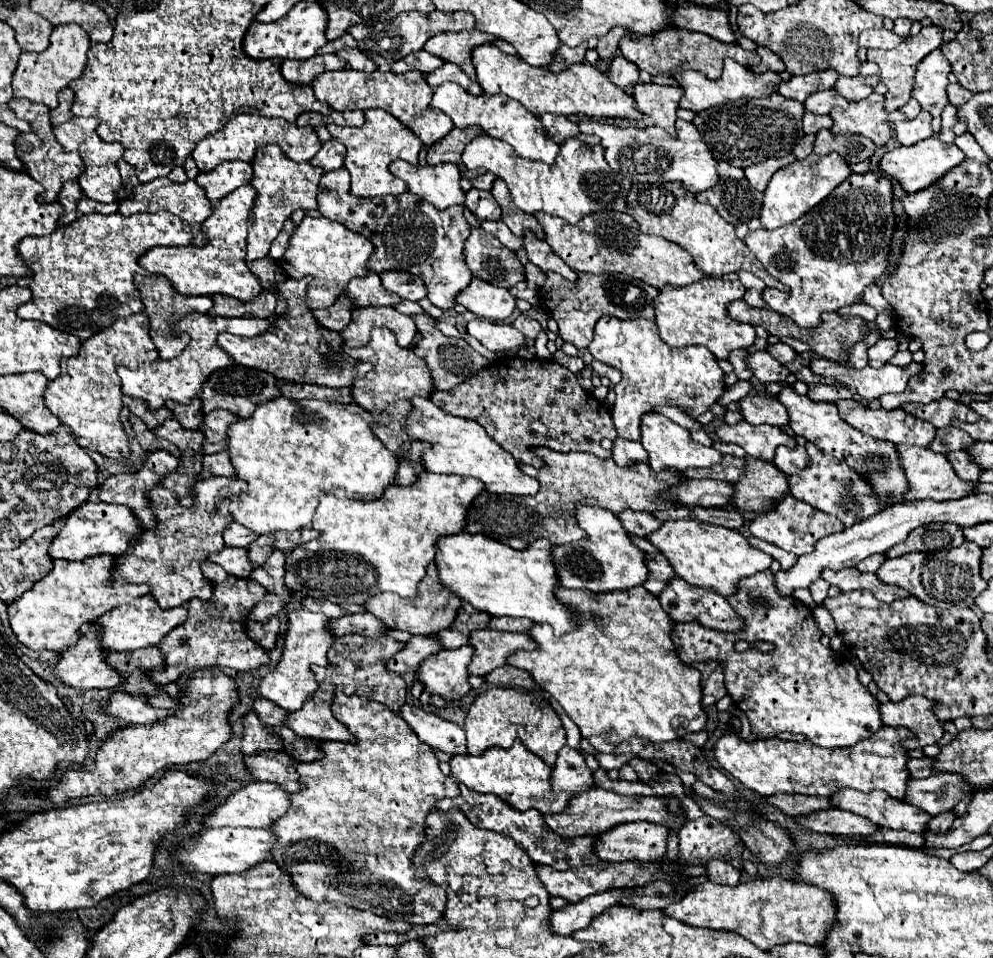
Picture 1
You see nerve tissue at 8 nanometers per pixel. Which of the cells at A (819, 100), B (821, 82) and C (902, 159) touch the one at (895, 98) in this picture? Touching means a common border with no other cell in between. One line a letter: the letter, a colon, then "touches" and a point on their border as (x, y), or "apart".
A: apart
B: apart
C: apart

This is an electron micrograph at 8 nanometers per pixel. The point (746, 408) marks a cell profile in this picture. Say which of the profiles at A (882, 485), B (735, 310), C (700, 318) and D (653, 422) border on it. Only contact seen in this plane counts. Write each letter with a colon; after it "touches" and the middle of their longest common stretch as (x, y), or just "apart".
A: touches (784, 408)
B: apart
C: apart
D: apart

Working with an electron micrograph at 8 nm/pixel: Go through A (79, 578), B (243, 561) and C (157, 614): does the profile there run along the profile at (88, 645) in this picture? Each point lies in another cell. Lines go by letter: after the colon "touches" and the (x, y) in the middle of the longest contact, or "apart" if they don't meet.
A: touches (78, 637)
B: apart
C: touches (99, 642)

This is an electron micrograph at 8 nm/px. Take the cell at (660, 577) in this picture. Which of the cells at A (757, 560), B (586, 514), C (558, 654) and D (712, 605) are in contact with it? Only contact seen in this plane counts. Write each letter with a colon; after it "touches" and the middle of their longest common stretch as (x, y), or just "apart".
A: touches (669, 563)
B: touches (646, 568)
C: touches (649, 591)
D: touches (666, 584)

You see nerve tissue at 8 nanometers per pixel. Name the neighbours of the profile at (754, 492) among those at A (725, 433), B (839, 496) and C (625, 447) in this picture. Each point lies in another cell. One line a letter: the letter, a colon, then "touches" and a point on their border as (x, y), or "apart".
A: touches (757, 458)
B: touches (788, 484)
C: apart

